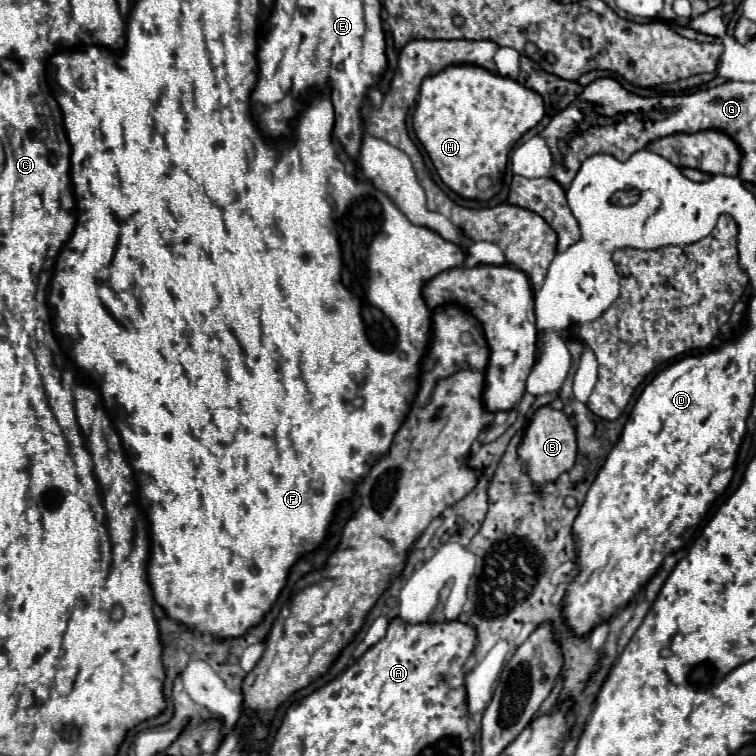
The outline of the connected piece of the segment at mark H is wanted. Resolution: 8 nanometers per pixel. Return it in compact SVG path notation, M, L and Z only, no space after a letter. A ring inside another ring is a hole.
M450 65L422 81L412 125L442 181L464 199L488 201L502 187L510 149L542 117L544 103L536 91L478 65ZM482 175L494 181L488 191L476 187Z

